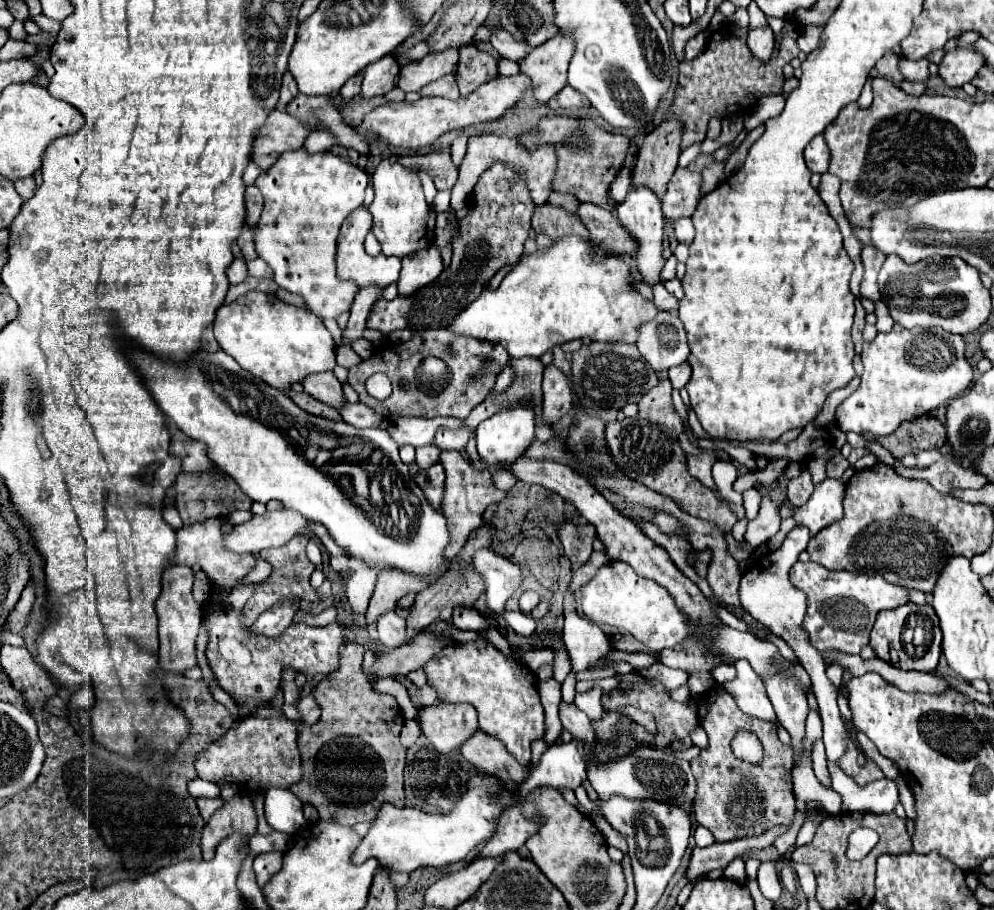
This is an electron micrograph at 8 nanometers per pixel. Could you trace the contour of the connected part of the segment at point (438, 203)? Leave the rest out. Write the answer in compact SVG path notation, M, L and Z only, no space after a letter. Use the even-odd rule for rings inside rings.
M438 191L438 195L432 201L432 207L436 213L442 213L450 207L450 191Z

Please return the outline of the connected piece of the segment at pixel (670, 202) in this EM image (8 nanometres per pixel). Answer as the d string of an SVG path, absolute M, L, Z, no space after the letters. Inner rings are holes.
M678 167L678 171L674 171L674 175L668 183L668 191L662 199L664 217L674 219L674 221L680 217L692 217L700 199L702 199L700 175L690 169Z

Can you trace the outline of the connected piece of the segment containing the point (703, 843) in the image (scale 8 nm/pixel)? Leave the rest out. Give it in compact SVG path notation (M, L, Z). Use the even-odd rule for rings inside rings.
M698 827L696 833L694 833L694 839L696 839L696 845L698 845L698 847L708 847L708 845L714 845L714 843L716 843L714 835L712 835L710 829L706 829L706 827Z

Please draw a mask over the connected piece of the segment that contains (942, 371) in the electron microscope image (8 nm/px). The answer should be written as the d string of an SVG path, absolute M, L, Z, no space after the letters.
M894 323L890 333L878 333L878 337L872 343L866 343L862 349L862 383L860 387L838 405L836 409L836 425L844 433L872 433L874 437L890 435L894 429L898 429L904 421L910 421L918 415L926 415L938 405L946 403L948 399L954 399L960 395L968 383L972 381L972 367L968 365L964 357L964 339L960 335L948 333L944 329L904 329L902 325Z

